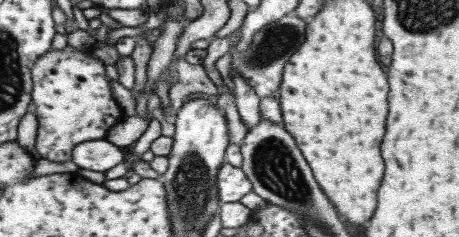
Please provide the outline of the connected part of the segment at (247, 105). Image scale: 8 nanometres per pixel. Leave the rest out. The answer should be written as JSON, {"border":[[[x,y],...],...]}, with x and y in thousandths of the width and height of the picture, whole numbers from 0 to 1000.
{"border":[[[501,304],[499,329],[510,354],[505,380],[514,464],[519,468],[525,515],[529,515],[529,532],[542,553],[547,540],[556,540],[556,527],[560,527],[569,498],[566,468],[562,464],[566,414],[560,409],[560,397],[551,388],[545,359],[538,359],[521,312]]]}

